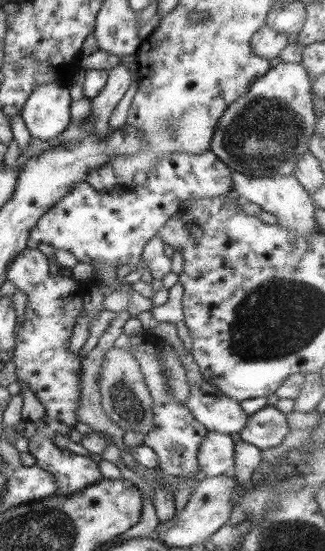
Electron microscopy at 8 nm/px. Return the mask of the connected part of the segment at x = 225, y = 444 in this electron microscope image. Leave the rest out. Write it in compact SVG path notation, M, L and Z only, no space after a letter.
M209 432L203 437L197 451L197 472L199 476L234 476L233 440L229 434Z

